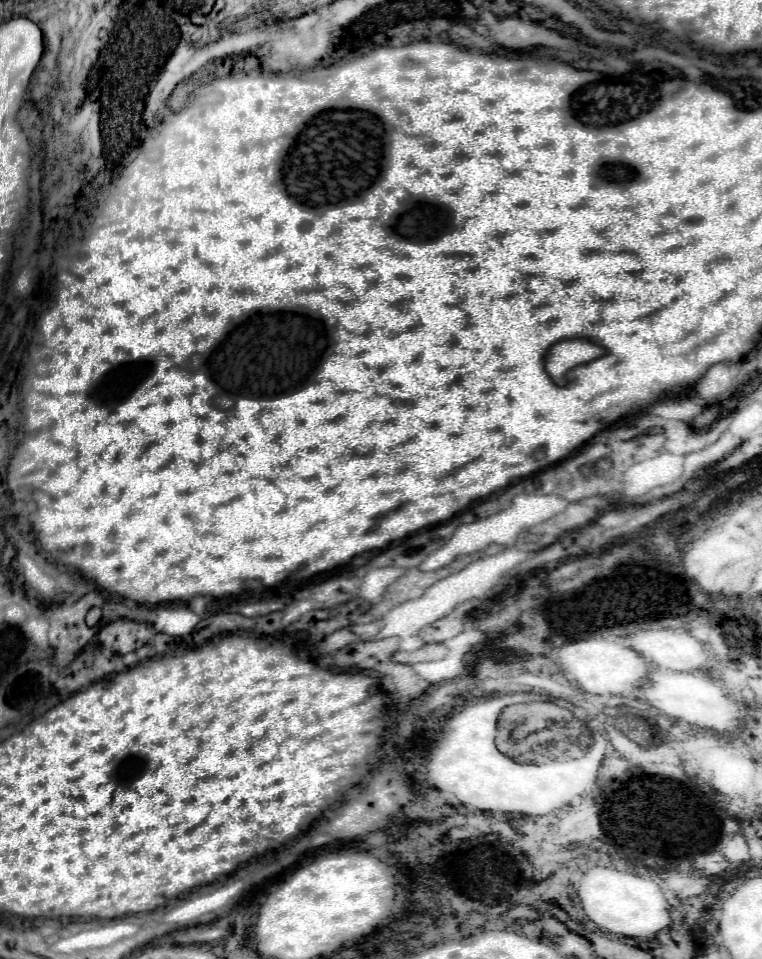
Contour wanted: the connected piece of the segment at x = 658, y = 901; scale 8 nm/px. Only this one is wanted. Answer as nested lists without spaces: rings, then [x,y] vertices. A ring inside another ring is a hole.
[[[592,868],[576,886],[584,914],[604,932],[626,938],[654,938],[670,926],[670,904],[664,892],[650,878],[618,872],[614,868]]]

